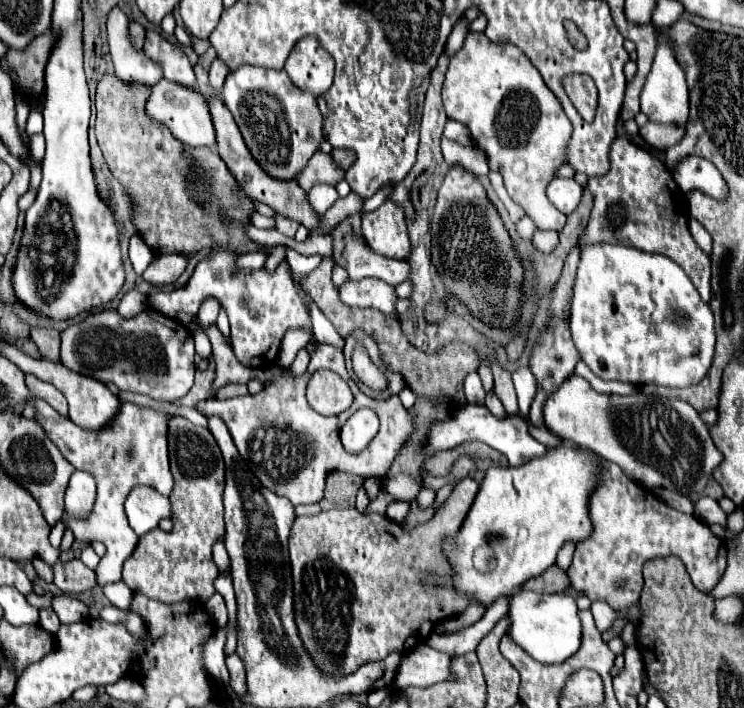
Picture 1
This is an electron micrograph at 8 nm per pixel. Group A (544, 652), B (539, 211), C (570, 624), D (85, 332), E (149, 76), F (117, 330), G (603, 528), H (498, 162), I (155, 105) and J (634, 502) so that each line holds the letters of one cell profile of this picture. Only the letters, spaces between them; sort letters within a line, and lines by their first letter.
A C
B H
D F
E
G J
I

